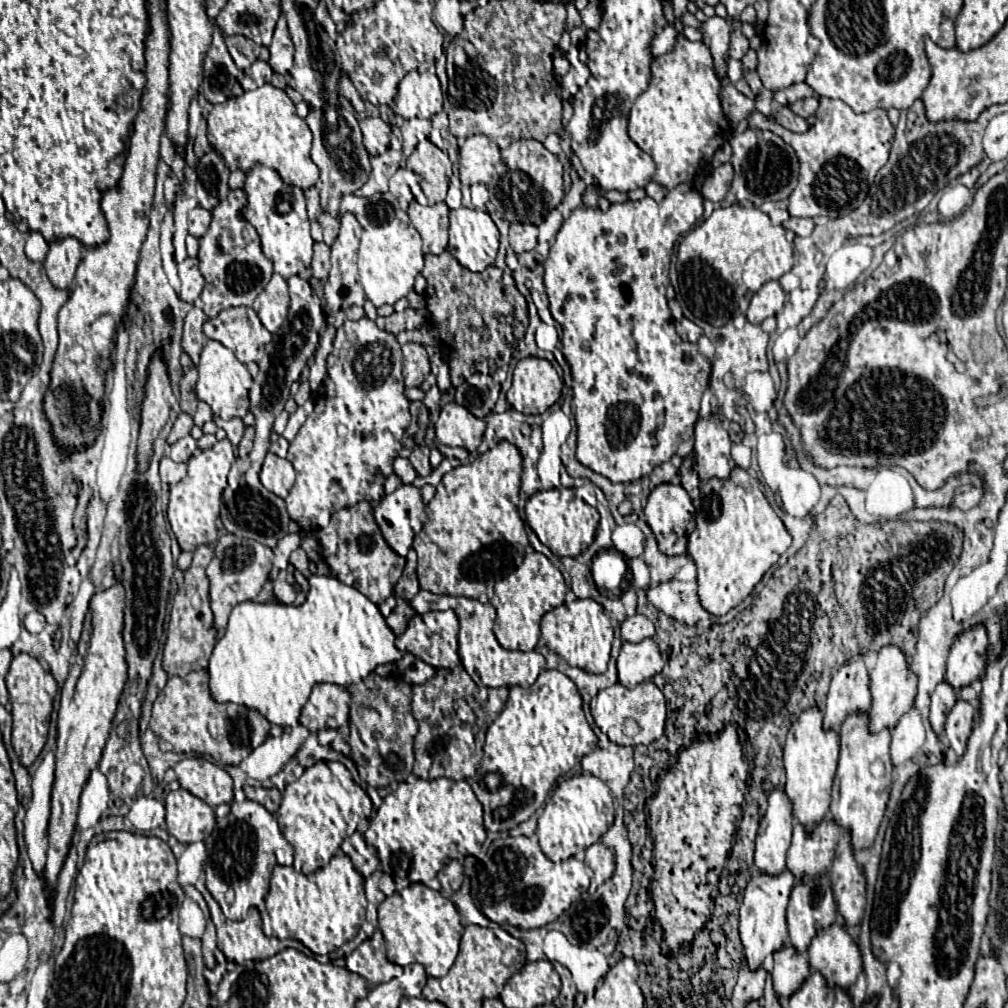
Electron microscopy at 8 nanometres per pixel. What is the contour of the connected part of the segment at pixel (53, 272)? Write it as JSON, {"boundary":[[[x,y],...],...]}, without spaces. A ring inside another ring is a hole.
{"boundary":[[[60,238],[50,242],[46,256],[46,274],[56,288],[70,288],[76,268],[82,260],[82,244],[76,238]]]}

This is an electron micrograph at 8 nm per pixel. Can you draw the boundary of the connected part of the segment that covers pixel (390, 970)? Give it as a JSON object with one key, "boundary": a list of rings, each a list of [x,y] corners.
{"boundary":[[[376,930],[374,936],[362,942],[350,956],[346,956],[346,968],[350,972],[364,976],[370,988],[402,974],[400,966],[388,962],[380,930]]]}

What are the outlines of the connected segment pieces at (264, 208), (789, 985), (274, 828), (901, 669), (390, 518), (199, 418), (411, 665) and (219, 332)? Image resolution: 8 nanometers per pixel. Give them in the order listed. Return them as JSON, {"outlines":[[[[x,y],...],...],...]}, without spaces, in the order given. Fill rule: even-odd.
{"outlines":[[[[254,166],[244,186],[248,202],[242,210],[242,216],[256,228],[262,240],[262,252],[274,264],[274,272],[278,272],[284,280],[300,276],[310,268],[312,244],[314,244],[314,240],[310,238],[310,222],[306,216],[304,194],[302,190],[292,188],[294,186],[282,182],[278,172],[264,166]]],[[[790,946],[774,952],[772,978],[774,978],[774,990],[780,998],[788,998],[794,990],[798,990],[806,974],[810,974],[810,964],[806,954],[800,954]]],[[[252,800],[232,802],[228,814],[228,826],[224,830],[218,830],[218,834],[214,836],[214,844],[204,864],[206,888],[220,904],[222,912],[230,916],[230,920],[240,920],[250,906],[260,908],[264,904],[272,866],[293,865],[293,855],[293,847],[286,842],[276,818],[268,810],[262,810],[262,806],[258,806],[258,802]],[[228,890],[234,892],[232,902],[226,900]]],[[[888,644],[878,652],[876,668],[870,674],[870,690],[872,690],[872,710],[870,710],[870,730],[878,732],[882,728],[894,728],[898,718],[910,710],[916,696],[918,676],[910,670],[908,658],[896,644]]],[[[400,486],[374,506],[374,518],[390,548],[406,556],[428,516],[420,490],[414,486]]],[[[198,402],[198,410],[196,410],[196,414],[194,414],[194,424],[196,424],[198,428],[202,428],[204,422],[214,420],[214,418],[216,418],[216,414],[212,412],[212,408],[210,408],[206,402]]],[[[404,654],[404,658],[398,660],[398,672],[408,684],[422,684],[430,680],[436,670],[430,664],[416,658],[414,654]]],[[[248,306],[222,310],[216,318],[204,322],[204,334],[230,348],[244,364],[259,362],[272,334],[262,326],[258,314]]]]}

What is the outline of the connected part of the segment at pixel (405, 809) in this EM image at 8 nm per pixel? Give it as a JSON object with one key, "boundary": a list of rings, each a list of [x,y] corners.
{"boundary":[[[418,778],[416,782],[400,782],[396,792],[388,794],[376,810],[370,828],[364,832],[364,840],[376,846],[386,874],[394,878],[402,878],[404,874],[410,882],[426,884],[450,860],[464,860],[480,852],[486,840],[482,804],[466,780]]]}

